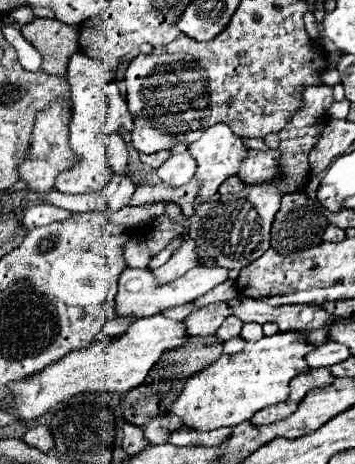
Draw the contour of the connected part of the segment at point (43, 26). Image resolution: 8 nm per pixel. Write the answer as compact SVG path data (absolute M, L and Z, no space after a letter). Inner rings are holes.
M35 19L35 21L27 23L27 25L23 25L21 33L41 53L41 57L43 57L41 69L47 71L49 75L65 77L67 65L69 65L69 57L75 51L79 51L79 27L65 25L65 23L57 21L57 19Z

